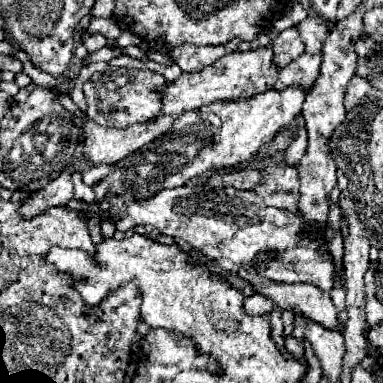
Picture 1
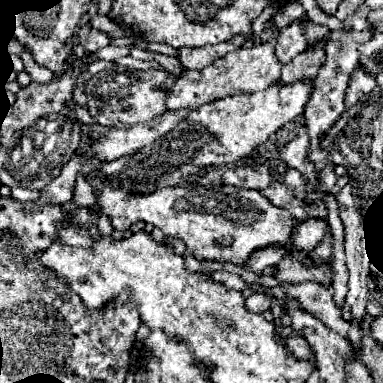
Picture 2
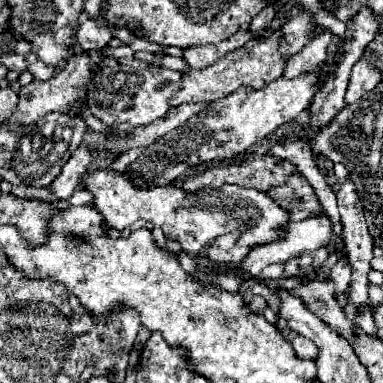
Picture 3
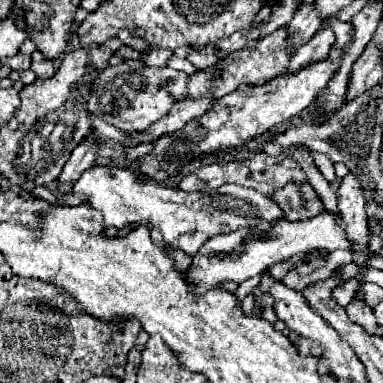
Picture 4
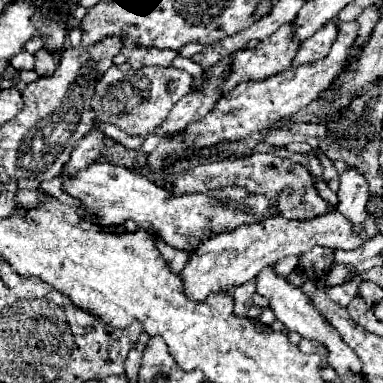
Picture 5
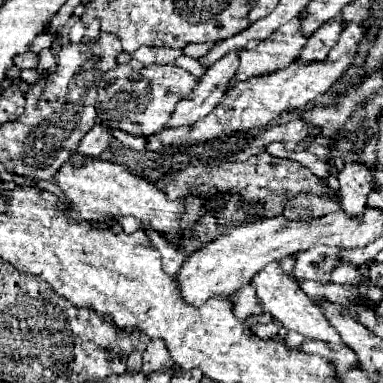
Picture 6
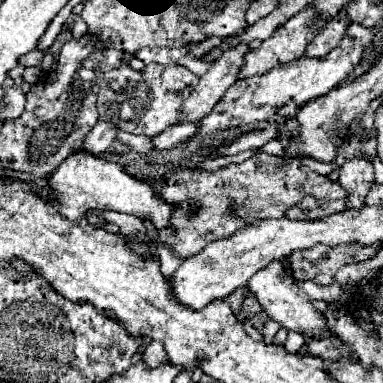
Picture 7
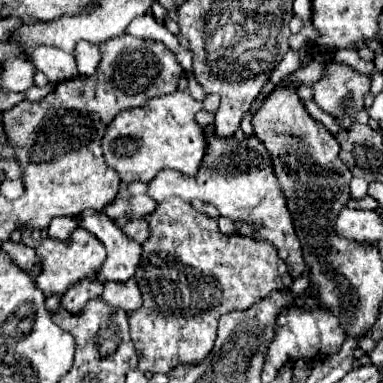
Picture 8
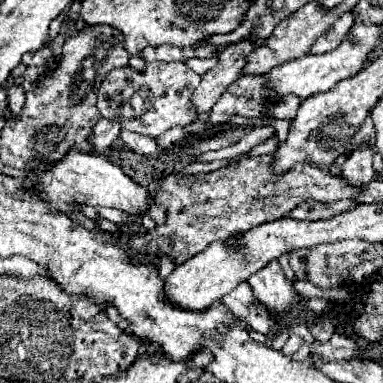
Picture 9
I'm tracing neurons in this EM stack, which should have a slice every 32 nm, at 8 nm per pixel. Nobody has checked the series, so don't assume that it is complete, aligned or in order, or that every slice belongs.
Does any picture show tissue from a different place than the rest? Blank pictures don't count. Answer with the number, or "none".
8

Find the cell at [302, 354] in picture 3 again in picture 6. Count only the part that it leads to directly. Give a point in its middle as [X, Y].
[316, 347]

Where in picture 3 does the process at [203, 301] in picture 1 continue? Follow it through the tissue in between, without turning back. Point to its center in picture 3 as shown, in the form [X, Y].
[239, 352]

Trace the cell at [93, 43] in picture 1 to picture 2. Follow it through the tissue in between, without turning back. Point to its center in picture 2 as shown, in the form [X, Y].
[93, 39]

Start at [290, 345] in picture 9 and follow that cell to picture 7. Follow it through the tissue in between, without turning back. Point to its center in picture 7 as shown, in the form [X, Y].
[295, 341]

